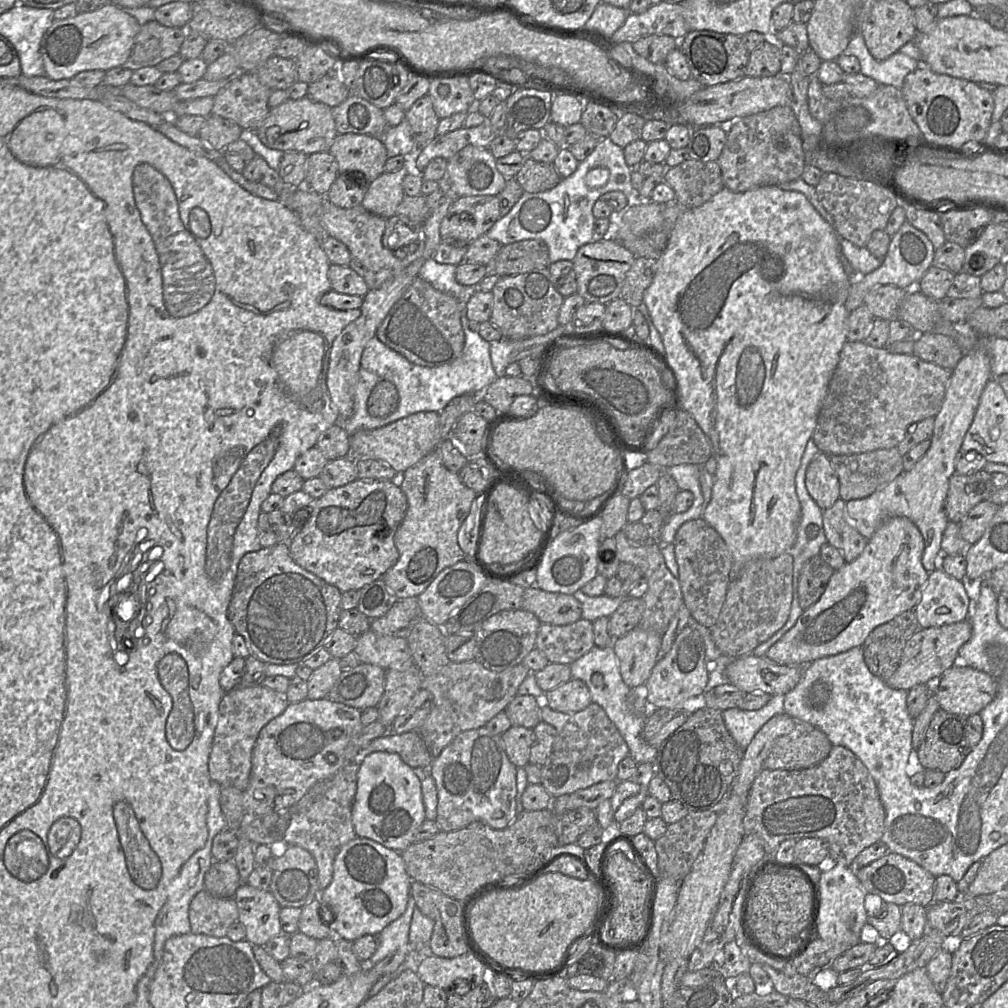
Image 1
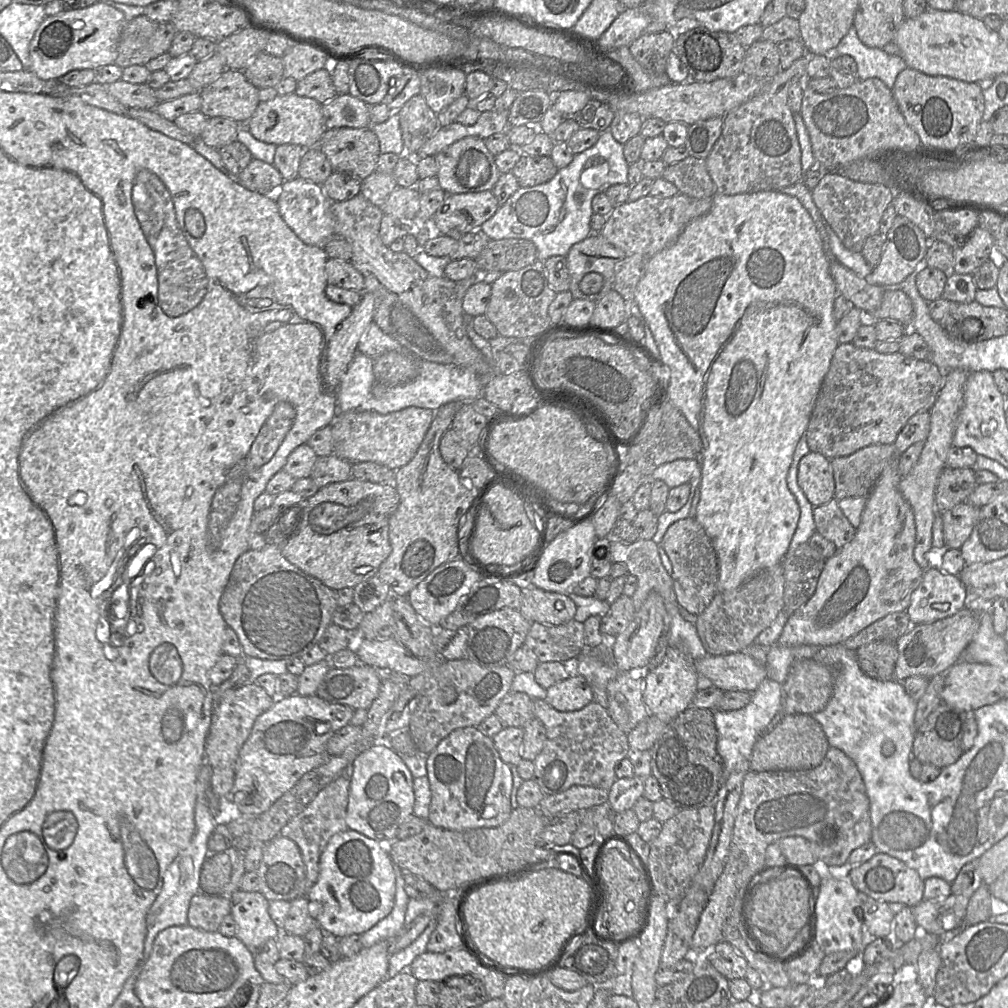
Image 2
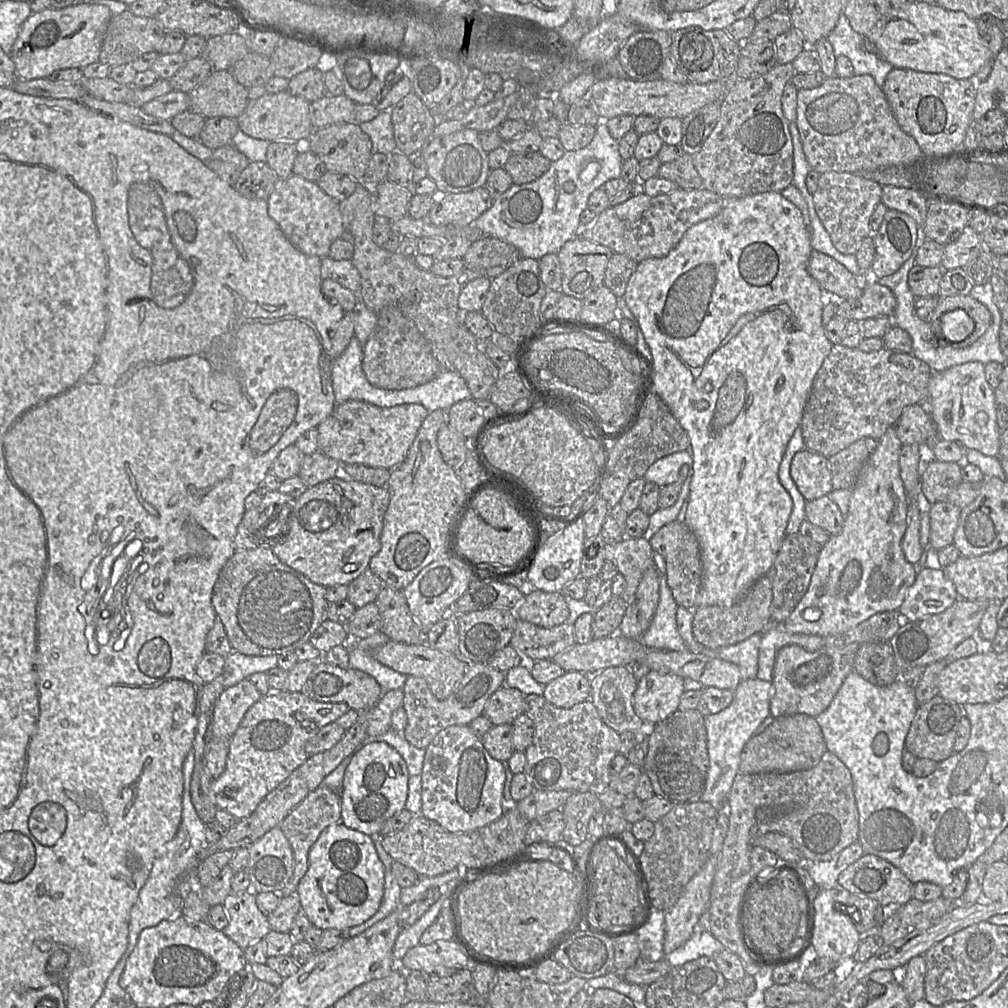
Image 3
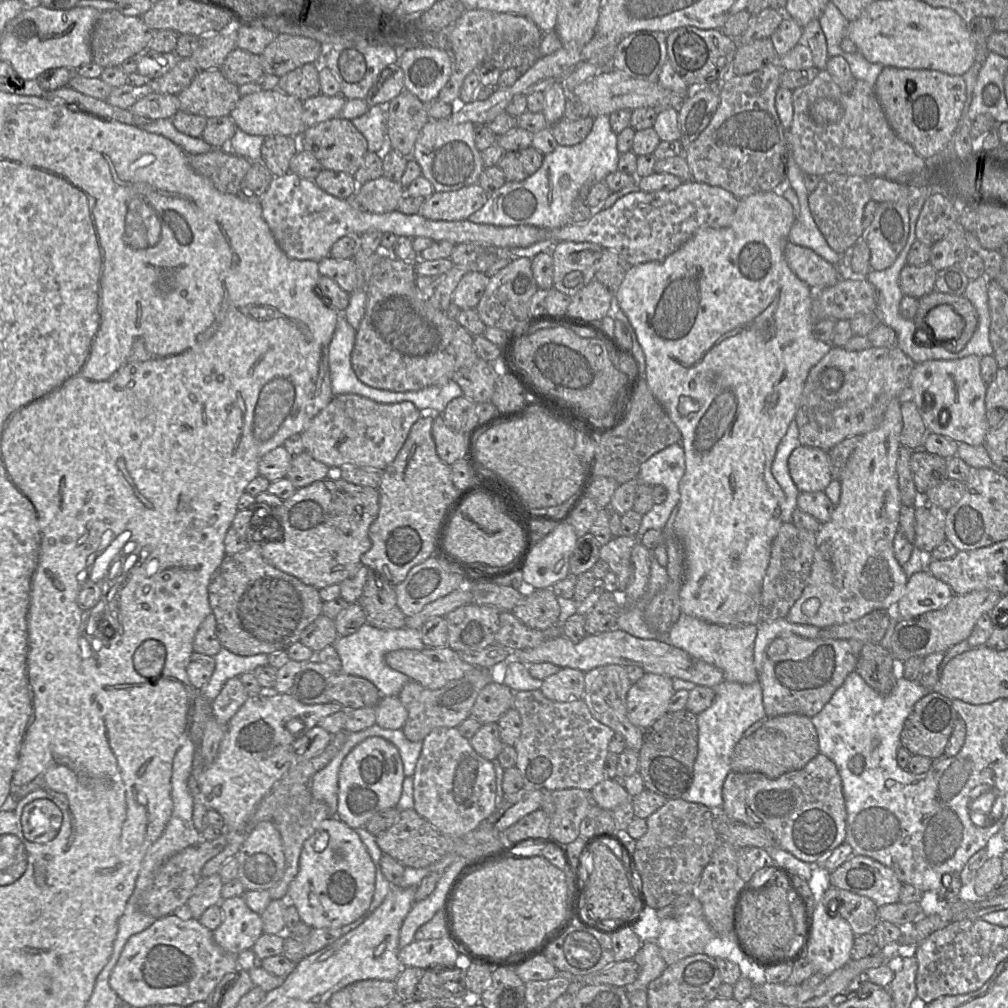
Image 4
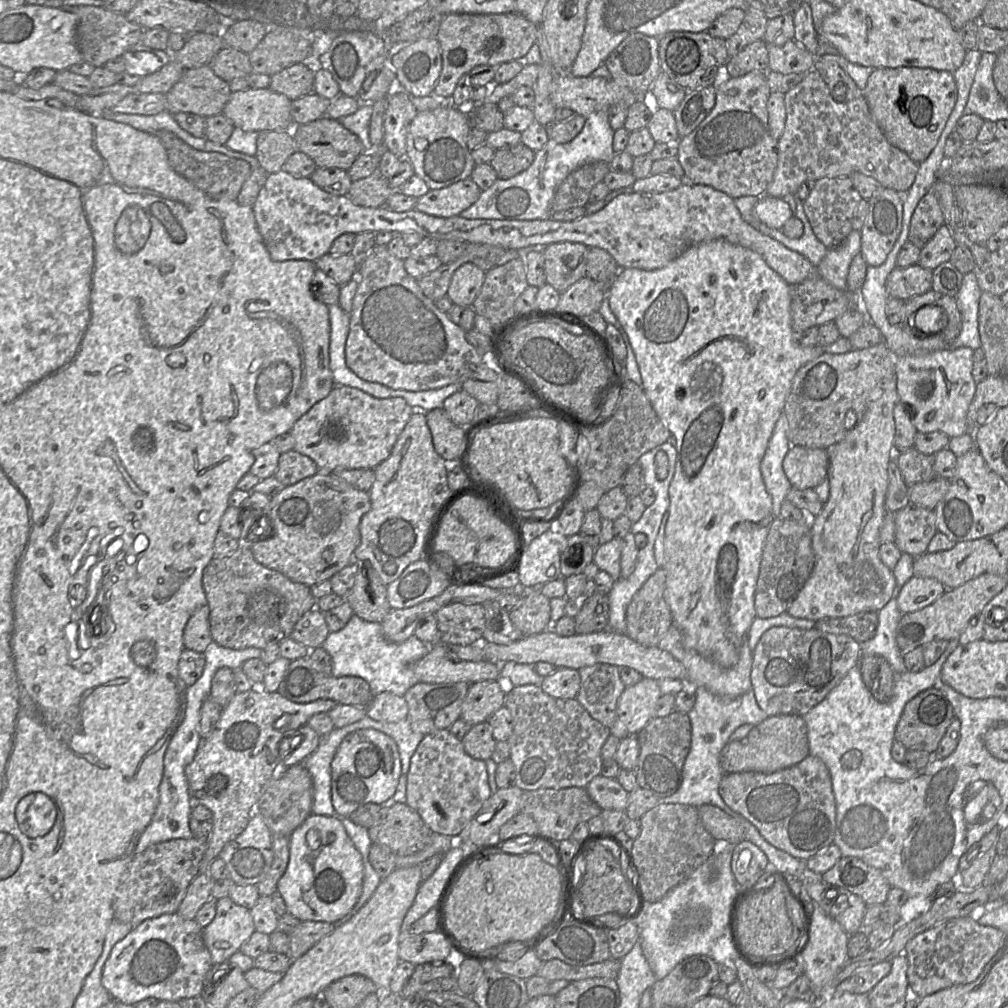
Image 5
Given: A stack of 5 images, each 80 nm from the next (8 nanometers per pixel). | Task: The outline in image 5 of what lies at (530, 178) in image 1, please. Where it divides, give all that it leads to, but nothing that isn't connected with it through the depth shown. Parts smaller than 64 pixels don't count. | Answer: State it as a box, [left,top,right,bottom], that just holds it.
[490,143,535,179]

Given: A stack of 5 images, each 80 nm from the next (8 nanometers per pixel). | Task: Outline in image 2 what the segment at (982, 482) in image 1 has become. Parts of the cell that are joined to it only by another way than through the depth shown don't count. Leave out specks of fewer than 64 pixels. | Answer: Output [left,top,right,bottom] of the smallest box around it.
[935,466,977,514]

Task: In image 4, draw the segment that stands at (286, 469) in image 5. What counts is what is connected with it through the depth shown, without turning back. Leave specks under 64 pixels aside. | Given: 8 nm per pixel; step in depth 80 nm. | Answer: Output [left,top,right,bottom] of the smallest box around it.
[286,451,333,489]

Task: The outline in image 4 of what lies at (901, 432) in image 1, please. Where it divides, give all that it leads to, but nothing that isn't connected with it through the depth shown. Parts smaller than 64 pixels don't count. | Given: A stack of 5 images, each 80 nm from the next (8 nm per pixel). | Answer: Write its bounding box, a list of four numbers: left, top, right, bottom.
[795,347,915,452]

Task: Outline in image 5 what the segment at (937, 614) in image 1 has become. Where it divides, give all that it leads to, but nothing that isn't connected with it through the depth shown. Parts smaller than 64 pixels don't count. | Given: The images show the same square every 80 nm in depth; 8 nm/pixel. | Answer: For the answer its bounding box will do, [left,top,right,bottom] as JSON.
[898,575,945,614]

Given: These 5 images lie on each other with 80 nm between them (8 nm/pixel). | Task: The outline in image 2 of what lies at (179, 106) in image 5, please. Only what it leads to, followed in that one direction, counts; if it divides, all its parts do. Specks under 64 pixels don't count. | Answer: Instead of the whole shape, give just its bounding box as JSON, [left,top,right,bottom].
[198,69,259,125]

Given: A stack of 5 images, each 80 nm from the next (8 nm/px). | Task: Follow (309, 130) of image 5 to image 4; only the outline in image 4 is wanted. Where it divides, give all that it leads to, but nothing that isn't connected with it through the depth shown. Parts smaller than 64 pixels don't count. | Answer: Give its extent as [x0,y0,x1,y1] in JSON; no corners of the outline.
[298,117,368,176]

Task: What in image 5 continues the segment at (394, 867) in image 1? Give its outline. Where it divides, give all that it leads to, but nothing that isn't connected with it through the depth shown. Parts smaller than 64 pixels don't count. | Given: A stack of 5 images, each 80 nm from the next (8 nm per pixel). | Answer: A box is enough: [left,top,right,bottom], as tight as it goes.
[277,815,364,922]

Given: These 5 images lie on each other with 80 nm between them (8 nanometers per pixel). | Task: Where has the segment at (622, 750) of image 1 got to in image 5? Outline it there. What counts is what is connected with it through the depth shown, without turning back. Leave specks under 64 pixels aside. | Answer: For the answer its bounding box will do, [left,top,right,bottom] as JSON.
[504,684,611,790]

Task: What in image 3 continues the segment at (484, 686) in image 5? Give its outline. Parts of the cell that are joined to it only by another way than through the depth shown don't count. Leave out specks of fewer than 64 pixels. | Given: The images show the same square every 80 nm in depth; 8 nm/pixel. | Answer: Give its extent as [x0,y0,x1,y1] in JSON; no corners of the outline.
[483,685,526,725]

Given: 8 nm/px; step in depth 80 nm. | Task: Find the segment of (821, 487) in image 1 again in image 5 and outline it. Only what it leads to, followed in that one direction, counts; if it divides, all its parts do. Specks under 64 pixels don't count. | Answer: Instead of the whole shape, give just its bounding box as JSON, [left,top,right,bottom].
[783,445,829,489]

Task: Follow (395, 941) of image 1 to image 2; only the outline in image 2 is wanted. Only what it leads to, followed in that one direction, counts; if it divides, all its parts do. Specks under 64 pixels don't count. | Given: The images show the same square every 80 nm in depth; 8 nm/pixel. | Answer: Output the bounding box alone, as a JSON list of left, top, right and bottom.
[360,869,409,948]

